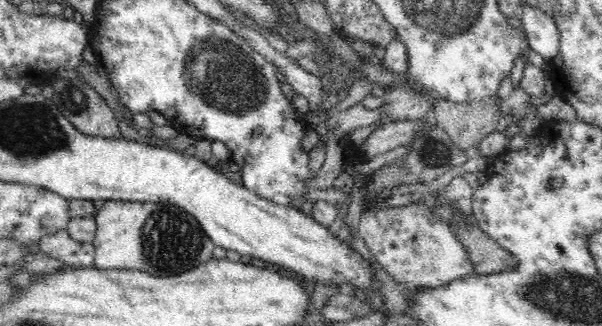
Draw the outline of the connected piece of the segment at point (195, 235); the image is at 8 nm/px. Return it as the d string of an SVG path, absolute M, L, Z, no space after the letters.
M109 200L98 210L95 221L97 229L92 242L95 248L93 266L99 269L139 270L152 276L170 277L188 272L212 258L215 245L212 239L204 232L198 220L174 205Z

